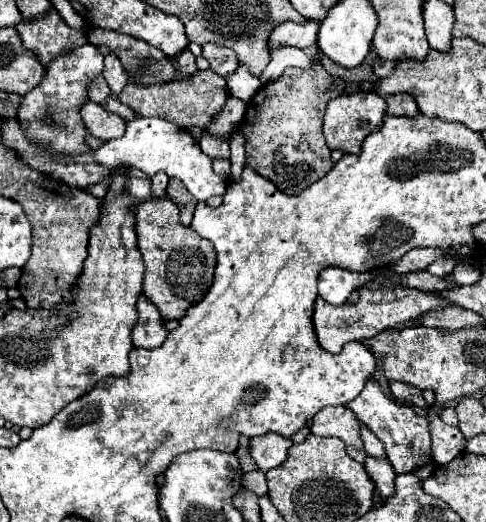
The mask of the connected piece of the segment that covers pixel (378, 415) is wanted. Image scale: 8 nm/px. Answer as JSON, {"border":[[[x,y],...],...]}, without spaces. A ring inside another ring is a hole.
{"border":[[[374,375],[366,381],[362,393],[348,403],[348,407],[354,411],[354,415],[384,443],[388,461],[392,463],[394,471],[400,473],[410,473],[412,469],[416,469],[418,465],[426,465],[432,461],[430,455],[430,429],[428,429],[428,419],[420,417],[414,413],[414,409],[410,409],[404,403],[392,401],[390,397],[384,395],[384,391],[380,389],[378,381],[374,379]]]}

